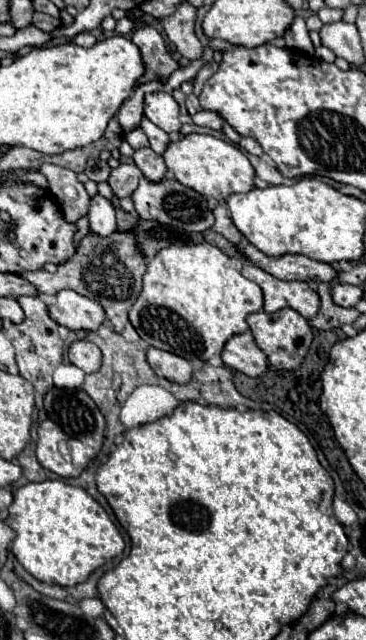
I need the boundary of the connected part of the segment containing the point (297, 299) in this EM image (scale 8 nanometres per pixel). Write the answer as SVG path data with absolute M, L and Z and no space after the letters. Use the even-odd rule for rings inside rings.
M250 261L244 263L242 275L262 287L266 313L272 313L272 311L278 311L284 307L292 307L306 319L312 319L312 315L316 315L316 311L320 311L320 297L306 281L276 279L274 275L256 267Z

